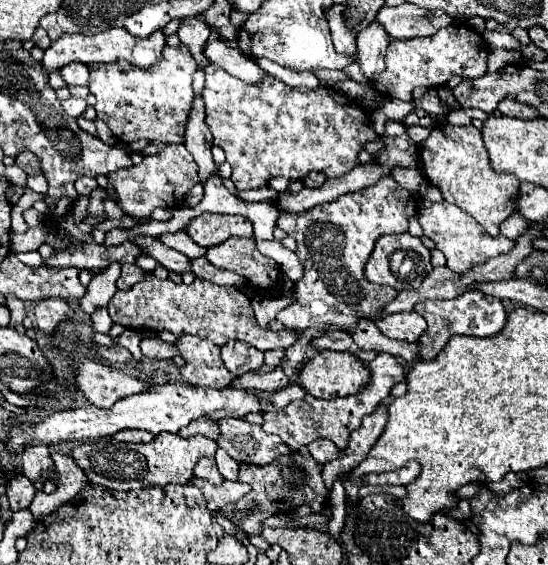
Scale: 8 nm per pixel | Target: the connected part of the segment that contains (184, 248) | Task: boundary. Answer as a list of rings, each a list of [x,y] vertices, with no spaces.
[[[184,231],[164,233],[164,235],[160,235],[158,239],[160,239],[164,245],[168,245],[170,249],[176,249],[176,251],[188,255],[190,259],[194,259],[194,257],[204,257],[204,255],[206,255],[206,251],[204,251],[202,247],[196,247],[196,243],[192,243]]]

